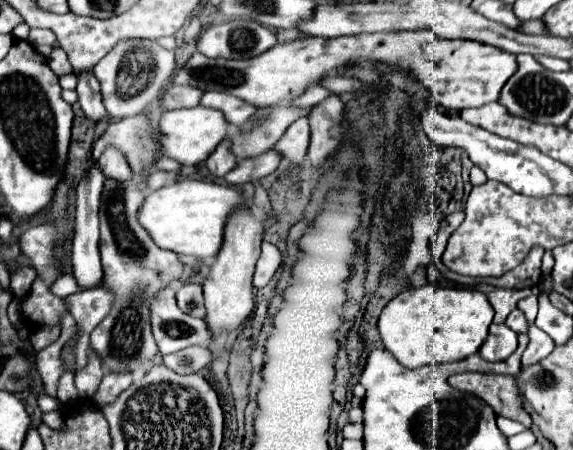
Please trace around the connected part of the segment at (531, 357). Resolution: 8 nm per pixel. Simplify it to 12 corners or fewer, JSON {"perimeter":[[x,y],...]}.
{"perimeter":[[529,324],[529,346],[521,368],[543,360],[555,348],[553,340]]}

